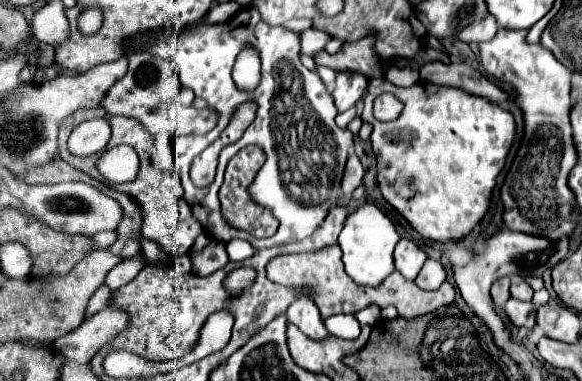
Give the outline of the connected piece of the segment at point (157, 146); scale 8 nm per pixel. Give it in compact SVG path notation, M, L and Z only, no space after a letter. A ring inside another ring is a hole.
M168 107L168 108L162 108L162 110L158 110L158 112L156 112L156 114L154 114L154 122L152 125L152 129L146 129L144 126L142 126L142 124L140 124L140 122L138 122L138 120L134 120L134 118L126 118L126 116L112 116L112 118L108 118L108 122L110 122L110 126L112 126L112 138L110 138L110 142L108 142L108 146L106 146L106 148L110 148L110 146L120 146L120 144L130 144L130 146L134 146L134 150L136 150L136 152L138 152L138 156L140 156L140 166L142 166L142 176L136 176L136 180L134 180L134 184L120 184L120 186L112 186L112 188L116 188L116 190L120 190L120 192L126 192L126 194L130 194L130 196L132 196L132 198L136 198L136 200L138 200L138 204L140 204L140 208L142 208L142 215L143 215L143 222L142 222L142 228L141 228L141 234L144 238L148 238L148 240L152 240L152 242L156 242L156 244L158 244L158 246L160 246L160 248L162 248L162 250L167 254L167 255L174 255L174 256L180 256L180 254L186 254L186 252L188 252L188 248L192 248L192 244L194 244L194 240L196 240L196 238L198 238L198 236L203 233L203 228L201 224L198 224L198 222L196 222L196 220L194 220L194 218L192 218L192 214L190 214L190 206L188 206L188 203L184 200L183 198L183 188L181 186L181 181L177 182L177 185L170 185L170 184L165 184L166 182L163 181L163 172L176 172L177 176L178 176L178 180L179 180L179 174L178 172L175 170L174 164L170 164L170 156L168 156L168 144L171 144L173 141L172 136L168 135L168 123L176 123L176 120L178 120L178 112L174 113L174 111L172 111L172 107Z

